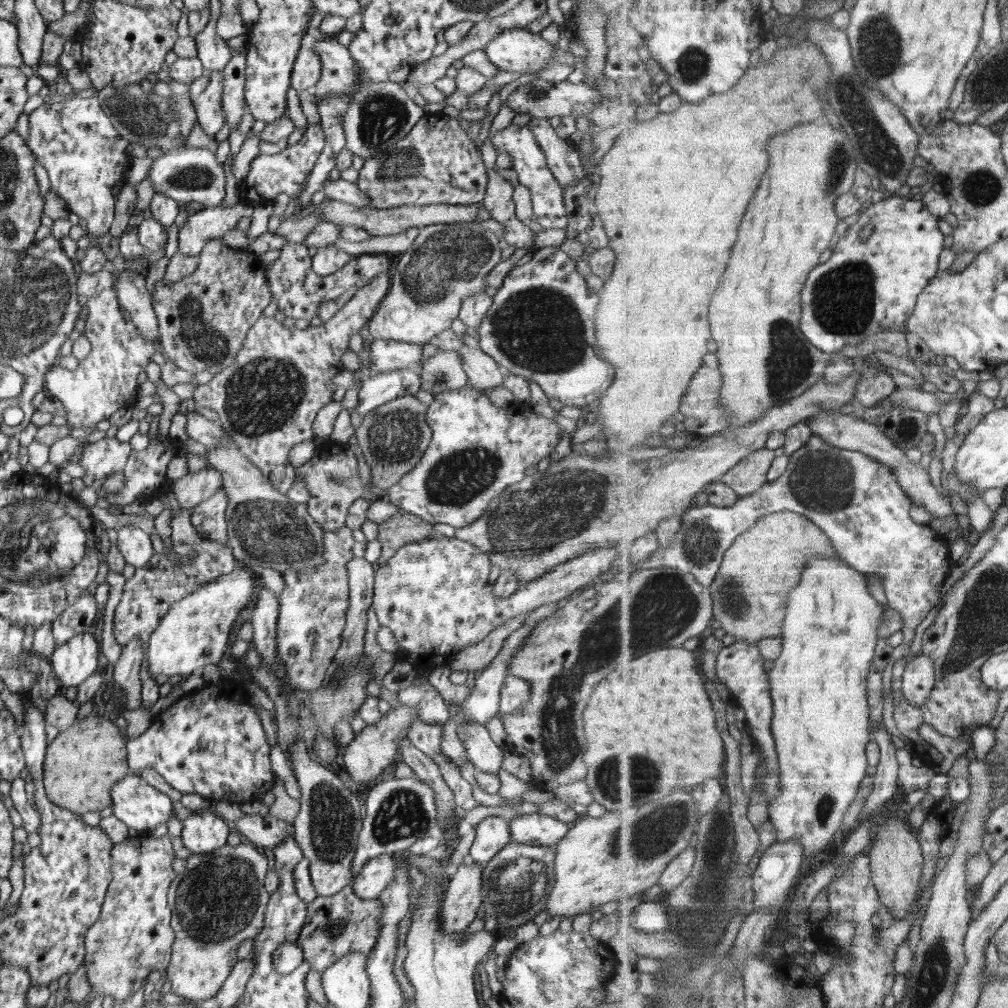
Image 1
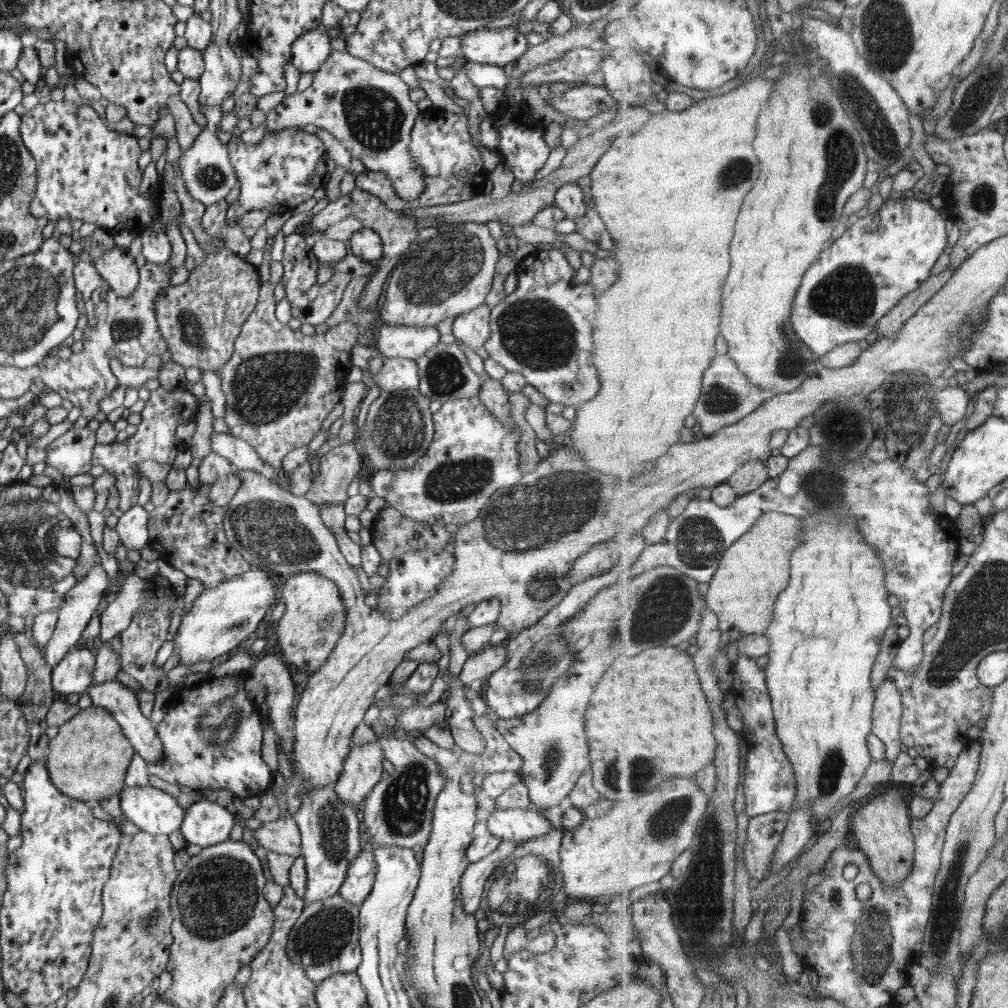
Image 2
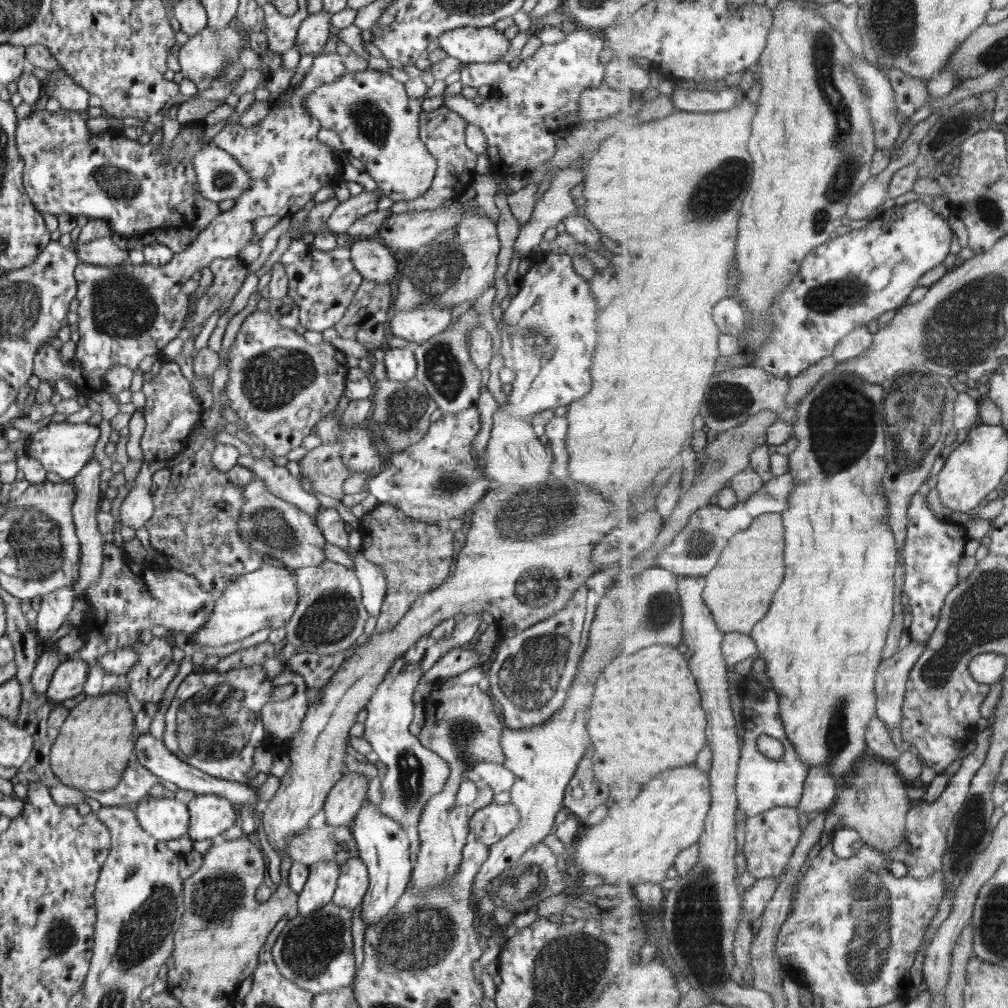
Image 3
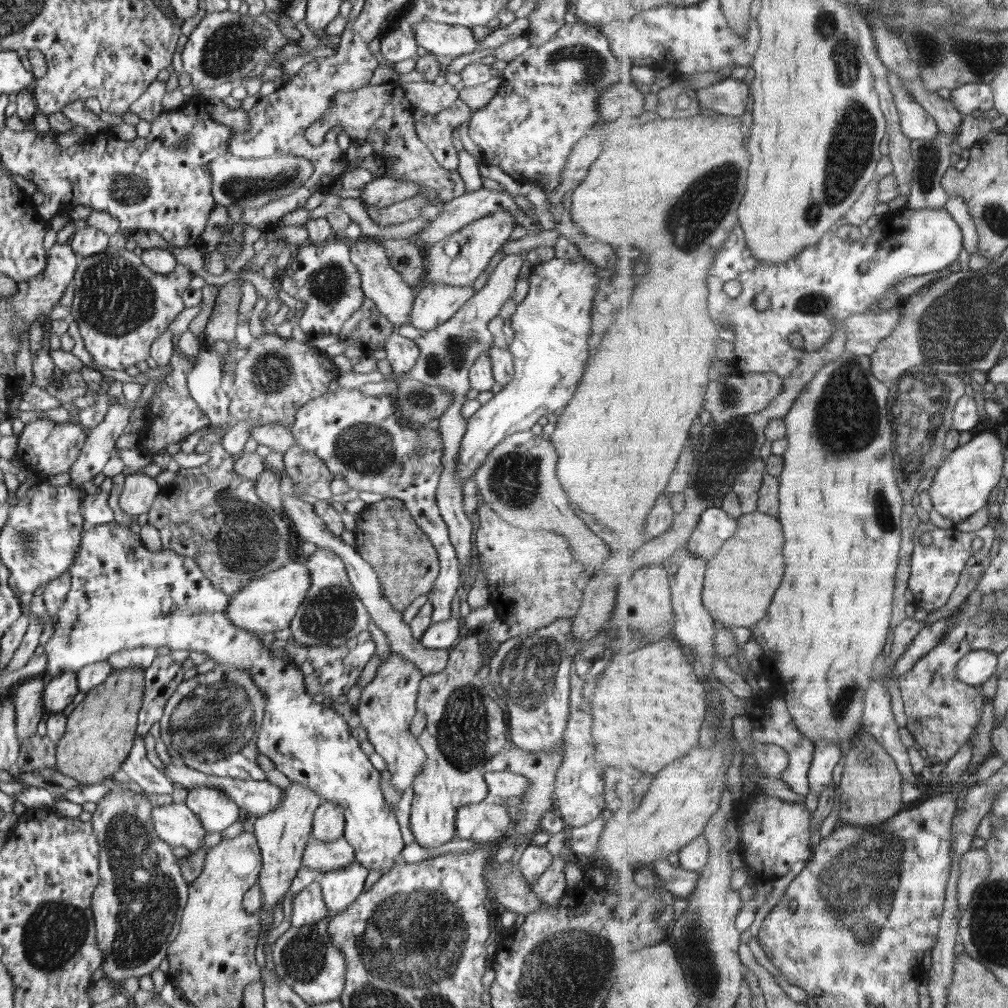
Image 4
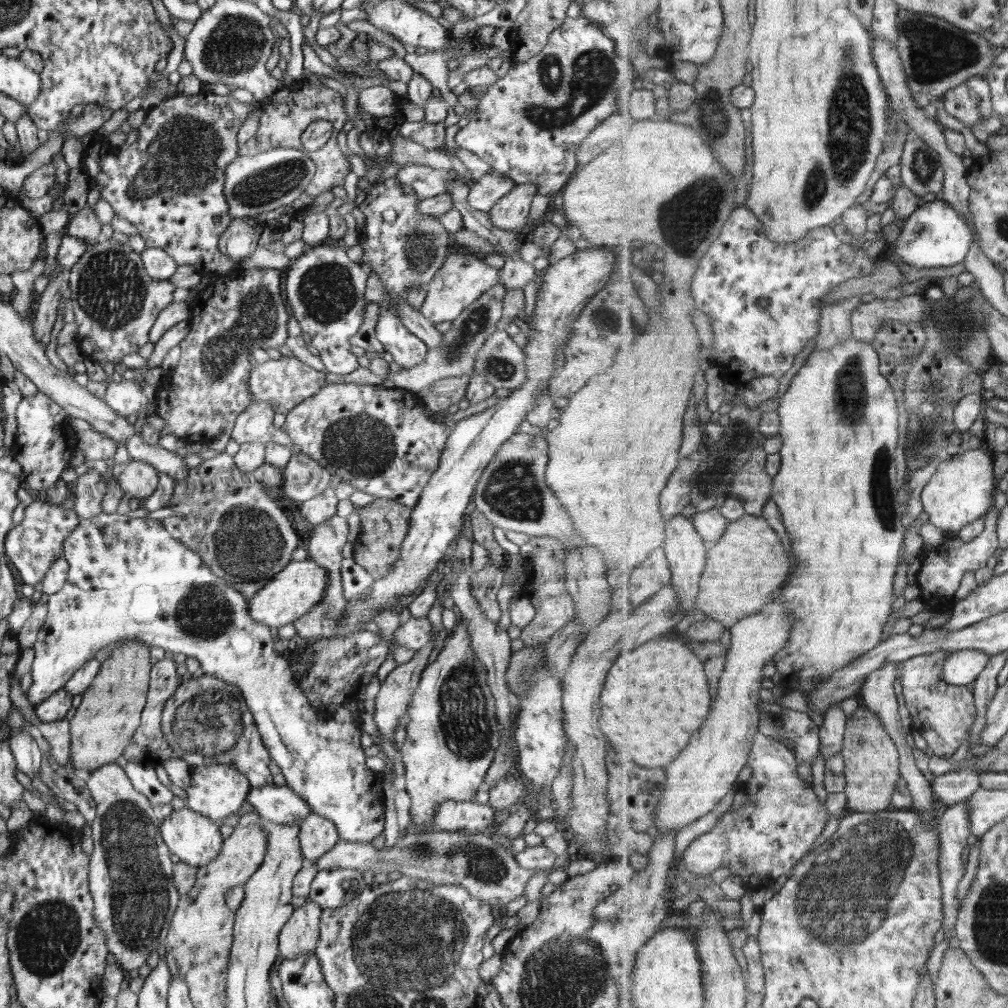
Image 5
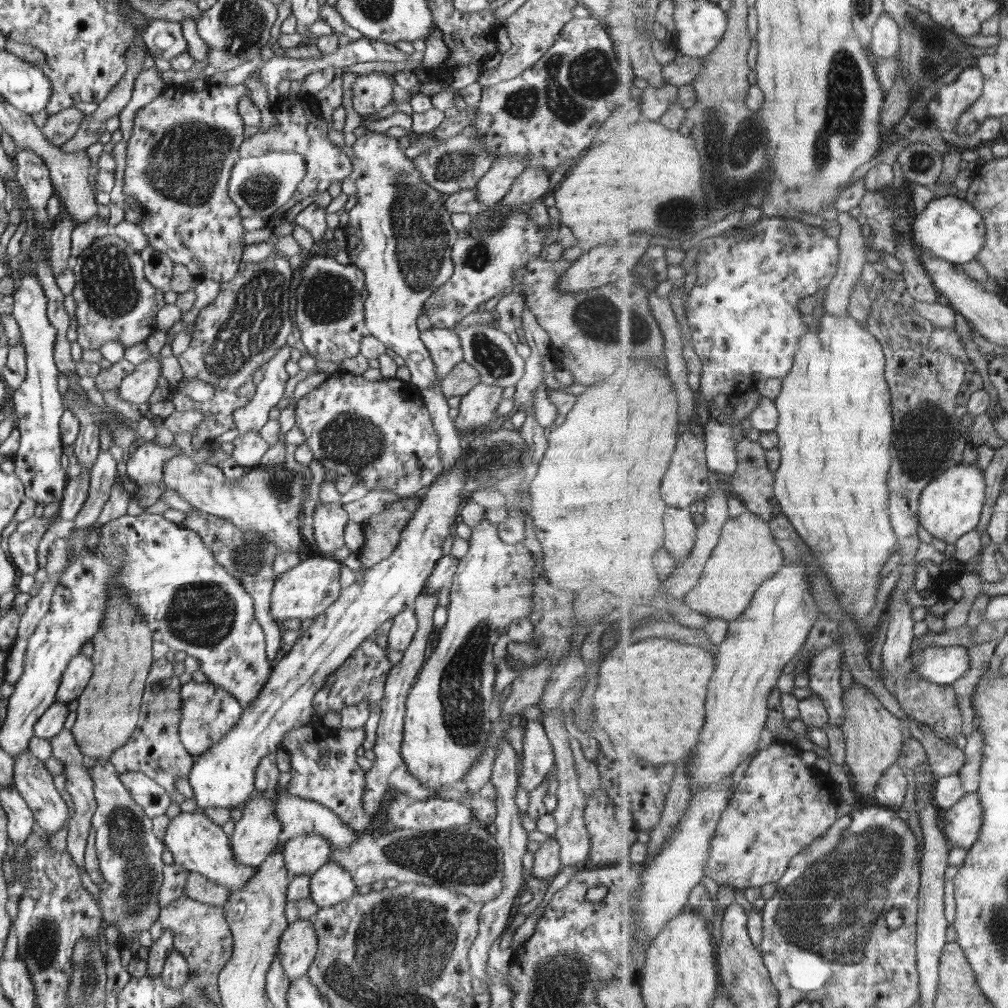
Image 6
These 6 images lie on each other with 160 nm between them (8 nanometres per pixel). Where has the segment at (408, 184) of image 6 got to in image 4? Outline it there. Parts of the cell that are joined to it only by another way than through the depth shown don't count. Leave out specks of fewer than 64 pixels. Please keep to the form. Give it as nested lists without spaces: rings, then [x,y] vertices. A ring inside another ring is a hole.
[[[394,330],[388,338],[386,344],[383,346],[386,350],[387,360],[392,366],[394,375],[404,376],[408,375],[410,370],[414,368],[414,364],[418,361],[420,350],[416,346],[414,339],[404,338],[400,336],[397,330]]]

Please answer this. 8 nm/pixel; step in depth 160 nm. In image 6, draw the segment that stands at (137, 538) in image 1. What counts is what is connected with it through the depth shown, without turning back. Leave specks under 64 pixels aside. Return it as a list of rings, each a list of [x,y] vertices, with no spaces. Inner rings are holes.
[[[153,440],[144,442],[131,451],[126,463],[128,478],[134,480],[138,488],[151,485],[163,479],[164,465],[178,451],[173,447],[162,447]]]

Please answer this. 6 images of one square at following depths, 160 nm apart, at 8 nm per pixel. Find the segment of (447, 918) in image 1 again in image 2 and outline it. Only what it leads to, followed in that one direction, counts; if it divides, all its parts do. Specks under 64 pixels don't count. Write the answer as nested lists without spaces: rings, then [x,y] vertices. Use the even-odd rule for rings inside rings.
[[[502,841],[493,853],[482,858],[482,860],[470,863],[461,878],[460,904],[466,914],[476,913],[480,909],[483,892],[487,886],[488,877],[499,864],[509,857],[521,842]]]

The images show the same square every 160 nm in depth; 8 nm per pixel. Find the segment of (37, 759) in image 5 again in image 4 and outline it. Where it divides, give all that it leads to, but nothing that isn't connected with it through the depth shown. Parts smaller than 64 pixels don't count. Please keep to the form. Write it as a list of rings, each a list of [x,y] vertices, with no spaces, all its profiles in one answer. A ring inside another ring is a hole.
[[[40,673],[22,681],[15,693],[15,731],[19,740],[33,736],[40,720],[47,715],[43,705],[43,692],[47,681],[47,676]]]

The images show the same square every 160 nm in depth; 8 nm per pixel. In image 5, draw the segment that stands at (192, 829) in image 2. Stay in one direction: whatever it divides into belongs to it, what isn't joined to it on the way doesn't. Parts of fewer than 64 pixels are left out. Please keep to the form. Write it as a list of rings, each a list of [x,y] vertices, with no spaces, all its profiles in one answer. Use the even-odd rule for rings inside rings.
[[[214,763],[212,766],[202,766],[193,768],[191,772],[191,784],[186,788],[188,799],[186,804],[192,810],[206,818],[211,818],[214,822],[223,823],[226,816],[236,814],[250,793],[250,788],[246,776],[238,772],[234,766],[222,766]]]

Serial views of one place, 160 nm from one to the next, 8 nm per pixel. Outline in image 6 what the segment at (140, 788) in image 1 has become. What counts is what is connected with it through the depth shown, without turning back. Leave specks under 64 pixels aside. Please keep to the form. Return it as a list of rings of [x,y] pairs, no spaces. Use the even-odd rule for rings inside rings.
[[[201,810],[194,813],[181,812],[179,816],[171,818],[164,836],[164,844],[180,866],[189,872],[196,872],[209,878],[218,886],[225,886],[232,893],[242,890],[257,872],[257,867],[246,866],[237,861],[228,836]]]

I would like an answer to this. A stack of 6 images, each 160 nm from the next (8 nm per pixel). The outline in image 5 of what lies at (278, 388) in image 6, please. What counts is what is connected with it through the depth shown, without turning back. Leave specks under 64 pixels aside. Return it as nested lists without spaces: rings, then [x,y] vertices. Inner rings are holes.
[[[268,401],[250,403],[238,416],[231,429],[231,440],[245,442],[269,441],[270,426],[273,426],[275,410]]]

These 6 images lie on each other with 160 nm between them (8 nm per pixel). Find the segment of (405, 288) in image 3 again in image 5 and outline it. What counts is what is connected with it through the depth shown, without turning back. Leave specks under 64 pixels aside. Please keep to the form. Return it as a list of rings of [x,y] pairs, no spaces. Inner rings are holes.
[[[517,183],[489,210],[492,224],[513,233],[525,233],[530,204],[537,194],[534,183]]]

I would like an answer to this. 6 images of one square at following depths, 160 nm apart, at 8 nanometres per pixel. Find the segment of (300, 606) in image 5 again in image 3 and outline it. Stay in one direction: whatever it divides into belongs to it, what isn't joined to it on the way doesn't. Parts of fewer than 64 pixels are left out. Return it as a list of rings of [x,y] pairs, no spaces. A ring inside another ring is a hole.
[[[265,563],[260,569],[238,577],[217,596],[211,617],[195,632],[193,643],[211,647],[224,646],[264,628],[284,627],[294,614],[297,599],[294,571]]]

